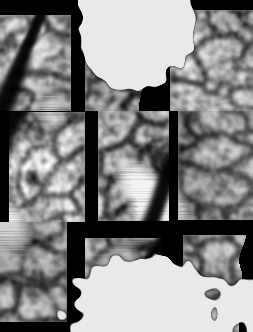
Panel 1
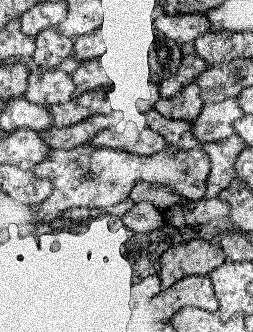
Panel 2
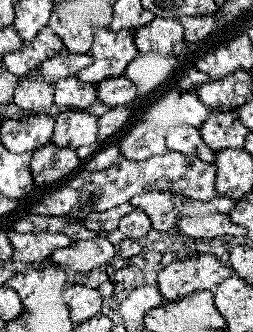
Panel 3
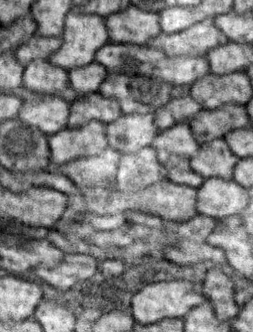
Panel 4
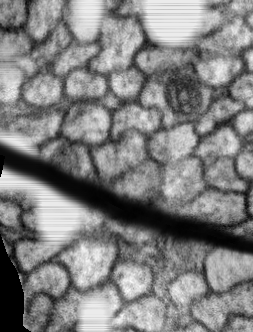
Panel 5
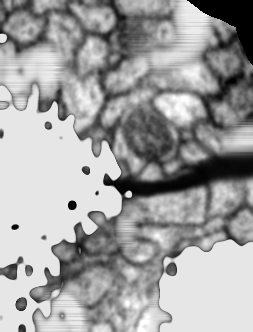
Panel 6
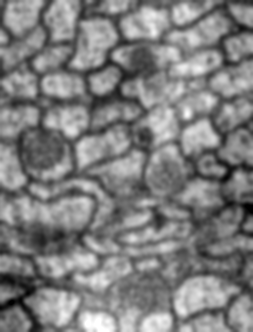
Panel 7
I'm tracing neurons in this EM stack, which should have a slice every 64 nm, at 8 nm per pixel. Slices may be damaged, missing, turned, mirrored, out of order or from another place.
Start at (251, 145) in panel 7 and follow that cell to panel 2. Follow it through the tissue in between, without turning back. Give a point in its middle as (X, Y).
(216, 121)

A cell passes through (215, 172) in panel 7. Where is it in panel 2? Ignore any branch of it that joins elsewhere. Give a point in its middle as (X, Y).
(178, 134)

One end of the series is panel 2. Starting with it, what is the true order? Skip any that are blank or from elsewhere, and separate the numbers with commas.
2, 1, 6, 3, 5, 4, 7

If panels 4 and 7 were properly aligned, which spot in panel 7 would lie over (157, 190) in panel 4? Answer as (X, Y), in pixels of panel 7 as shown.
(185, 184)

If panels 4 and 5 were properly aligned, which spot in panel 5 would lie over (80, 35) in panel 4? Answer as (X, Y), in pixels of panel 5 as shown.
(116, 40)

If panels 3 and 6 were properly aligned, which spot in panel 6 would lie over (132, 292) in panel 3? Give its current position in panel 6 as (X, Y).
(140, 317)

